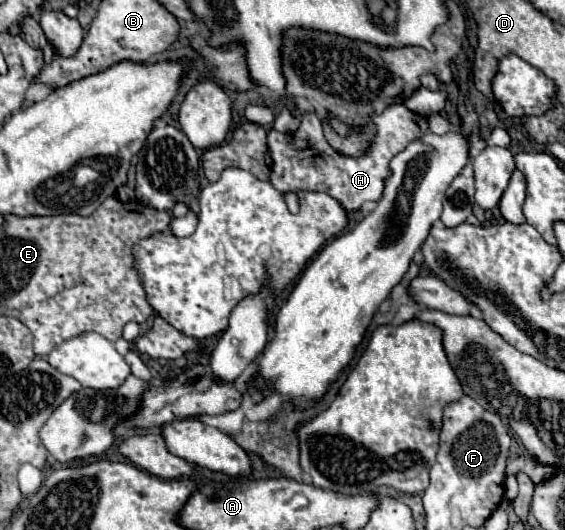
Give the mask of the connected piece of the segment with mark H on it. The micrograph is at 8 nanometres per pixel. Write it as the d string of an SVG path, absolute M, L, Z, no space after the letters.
M393 104L383 114L373 116L377 126L377 138L373 146L361 158L349 158L335 152L323 136L321 120L315 112L303 112L303 122L293 134L281 134L269 130L269 152L273 158L273 174L271 184L279 190L313 190L313 192L327 192L335 196L347 212L359 210L363 202L377 202L383 194L385 180L389 176L389 162L395 154L407 148L413 140L423 138L429 132L429 122L423 116L407 110L403 104Z

